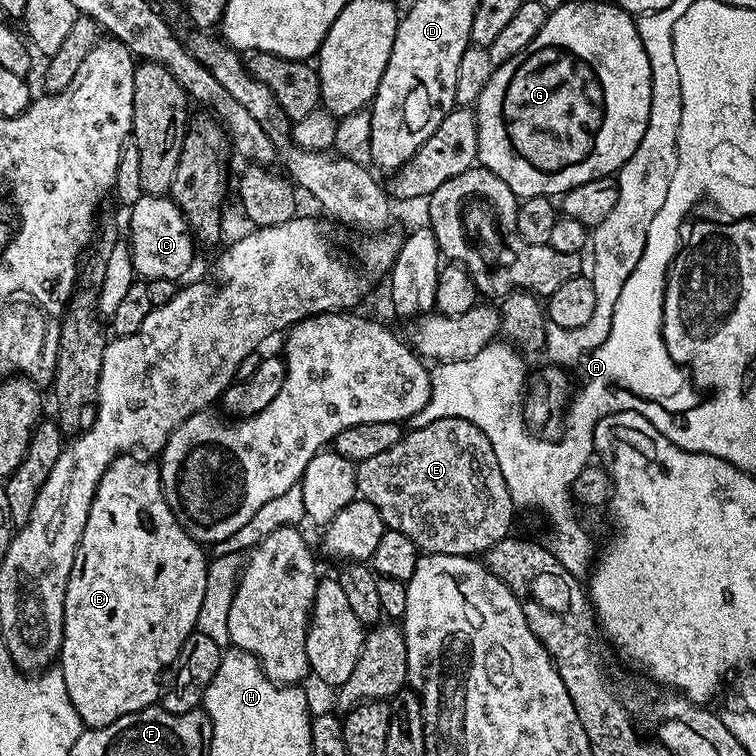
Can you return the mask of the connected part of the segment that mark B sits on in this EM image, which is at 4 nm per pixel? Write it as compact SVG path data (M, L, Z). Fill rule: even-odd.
M121 454L108 467L106 474L102 474L98 482L98 490L92 499L90 514L86 518L86 526L82 530L80 544L76 547L74 566L70 570L70 578L66 586L64 637L60 643L58 667L62 678L66 678L66 690L70 694L70 702L74 702L74 710L78 710L81 722L90 728L110 726L110 722L126 714L134 714L143 708L151 708L161 699L160 675L163 674L167 664L168 667L175 665L176 657L180 654L180 647L184 645L184 639L196 627L198 609L202 607L202 598L206 594L206 574L209 561L206 559L205 549L192 539L190 533L181 526L178 518L172 512L172 507L164 497L164 483L160 480L159 467L155 463L147 464L144 460L135 460L136 458L132 454Z

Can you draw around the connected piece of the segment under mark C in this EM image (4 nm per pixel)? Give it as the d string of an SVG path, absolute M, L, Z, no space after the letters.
M145 194L138 198L136 204L131 205L132 212L132 265L137 277L145 281L174 280L188 272L192 264L192 244L194 233L188 226L188 219L184 216L175 200L168 196L149 196Z

